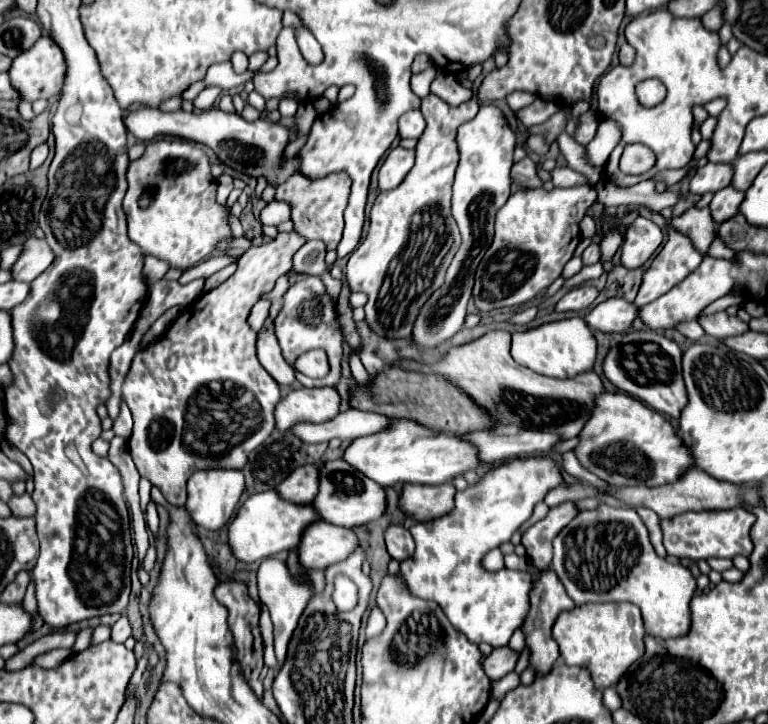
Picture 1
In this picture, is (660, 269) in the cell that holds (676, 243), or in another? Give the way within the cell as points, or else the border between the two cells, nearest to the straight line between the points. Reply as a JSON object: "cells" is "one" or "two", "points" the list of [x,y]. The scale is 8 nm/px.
{"cells":"one","points":[[667,252]]}

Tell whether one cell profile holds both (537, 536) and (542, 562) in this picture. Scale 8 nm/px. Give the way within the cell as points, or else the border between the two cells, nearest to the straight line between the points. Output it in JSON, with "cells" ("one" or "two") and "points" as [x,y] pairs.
{"cells":"one","points":[[537,550]]}

